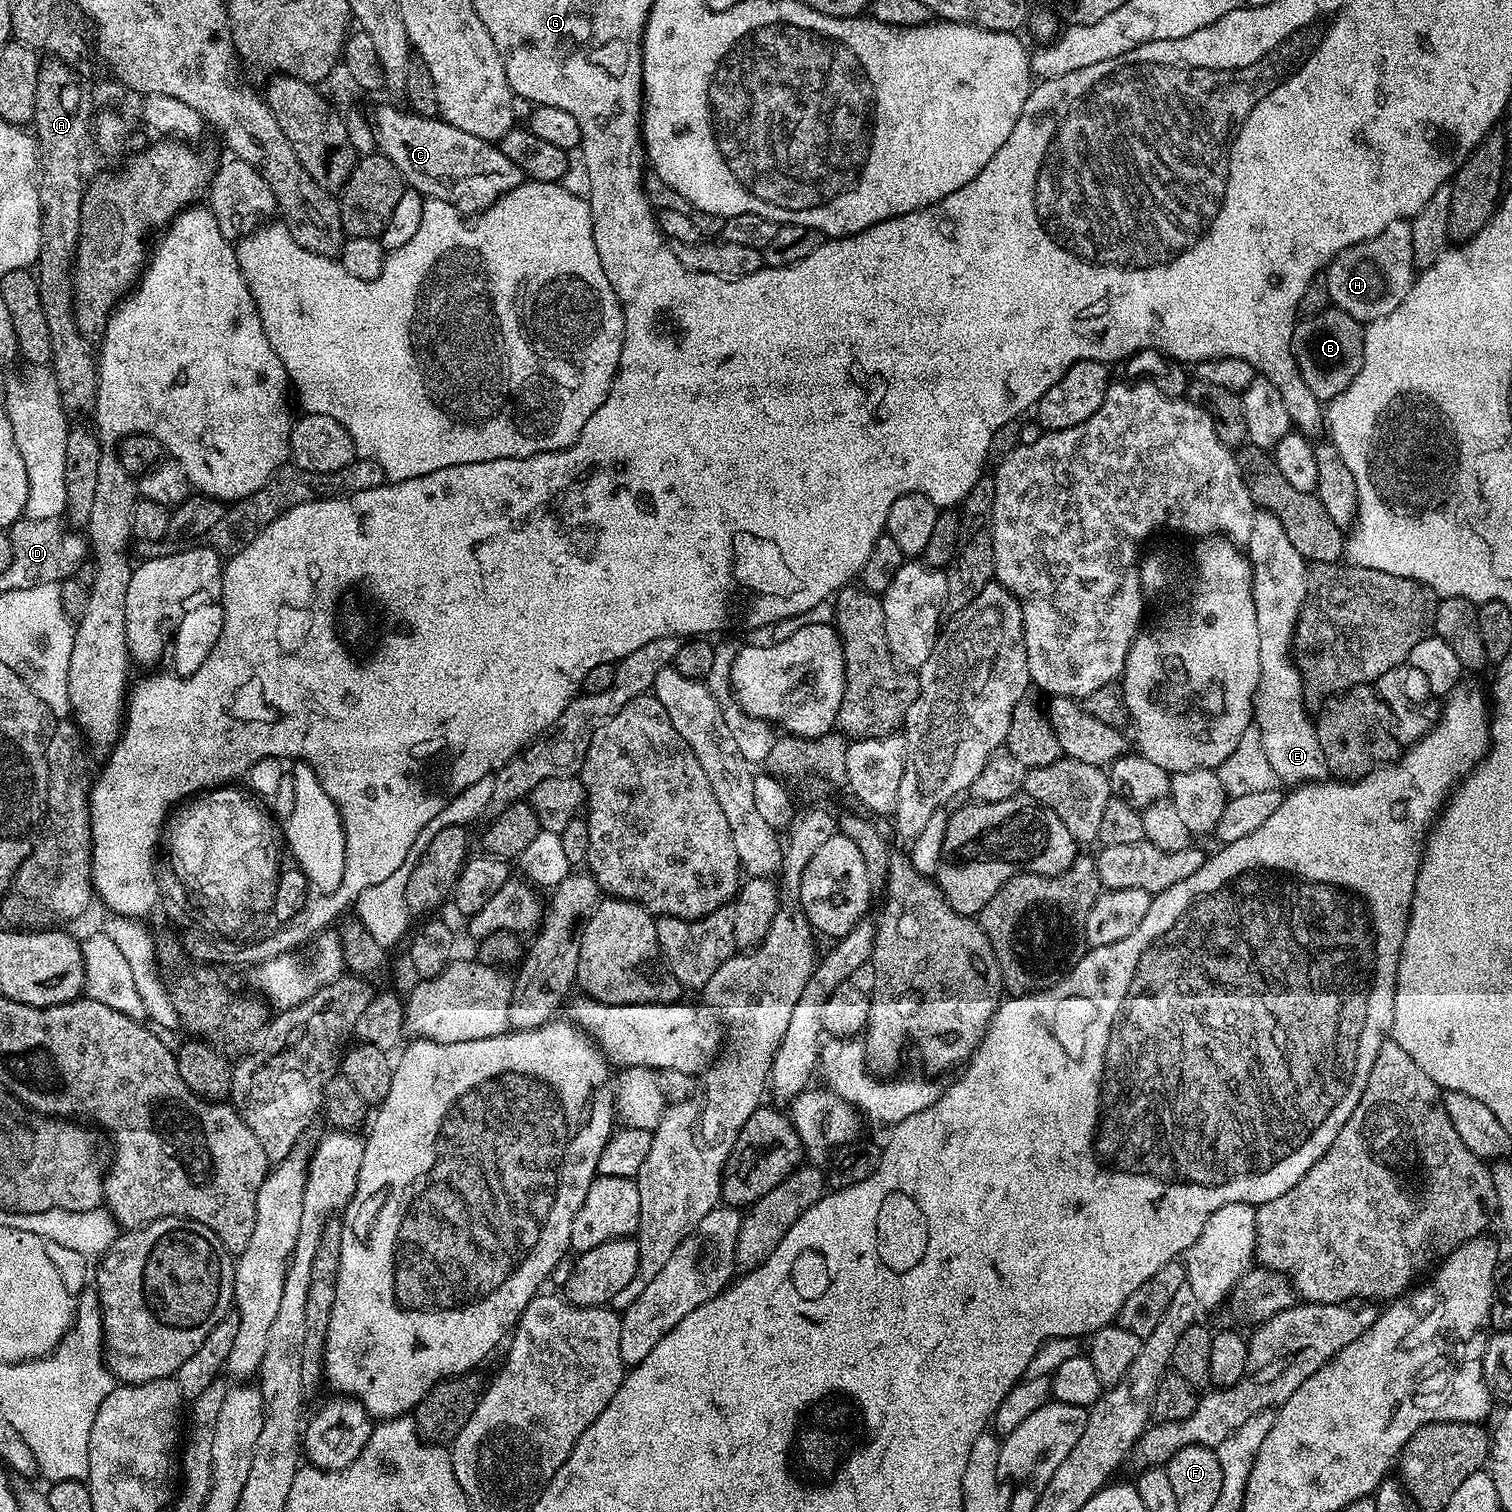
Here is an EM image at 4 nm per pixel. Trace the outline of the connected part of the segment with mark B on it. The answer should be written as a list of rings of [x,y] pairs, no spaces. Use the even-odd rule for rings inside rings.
[[[1329,306],[1322,314],[1297,319],[1292,353],[1296,356],[1300,377],[1310,386],[1310,394],[1322,402],[1333,400],[1354,382],[1358,370],[1362,370],[1364,324],[1340,308]]]

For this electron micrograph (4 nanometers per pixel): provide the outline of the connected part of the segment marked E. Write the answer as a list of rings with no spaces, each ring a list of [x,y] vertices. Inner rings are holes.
[[[1260,508],[1254,516],[1251,534],[1246,545],[1246,555],[1252,568],[1252,593],[1254,594],[1255,614],[1257,615],[1258,648],[1259,648],[1259,678],[1252,699],[1253,719],[1258,726],[1261,745],[1266,758],[1270,761],[1279,781],[1288,782],[1290,786],[1303,783],[1315,783],[1327,779],[1330,774],[1326,754],[1322,744],[1318,742],[1315,723],[1308,716],[1304,706],[1306,701],[1303,691],[1303,680],[1299,667],[1296,665],[1292,639],[1295,636],[1297,618],[1300,616],[1301,606],[1308,593],[1308,564],[1304,556],[1294,549],[1289,538],[1287,525],[1280,520],[1270,508]]]

